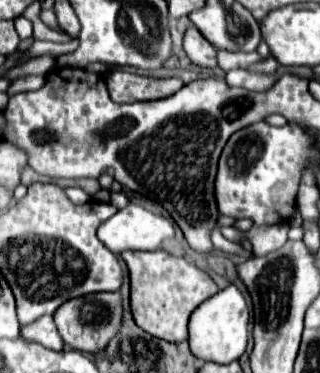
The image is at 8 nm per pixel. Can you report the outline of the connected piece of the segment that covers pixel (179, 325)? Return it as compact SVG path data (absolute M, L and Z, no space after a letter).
M164 250L156 252L122 252L130 272L130 300L136 324L168 342L188 340L190 314L220 288L216 282L198 266L182 256L172 256Z

